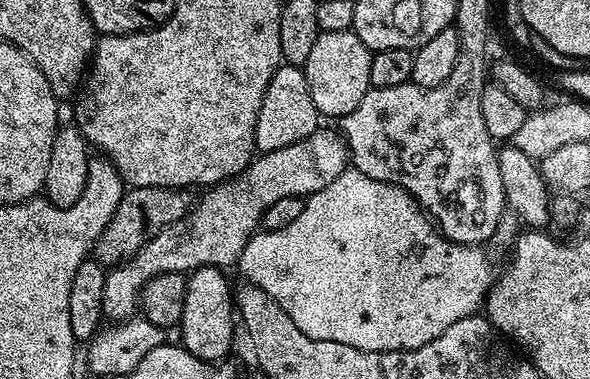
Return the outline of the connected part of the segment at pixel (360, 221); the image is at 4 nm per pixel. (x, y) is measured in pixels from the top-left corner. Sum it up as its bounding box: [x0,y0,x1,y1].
[238,166,494,352]

